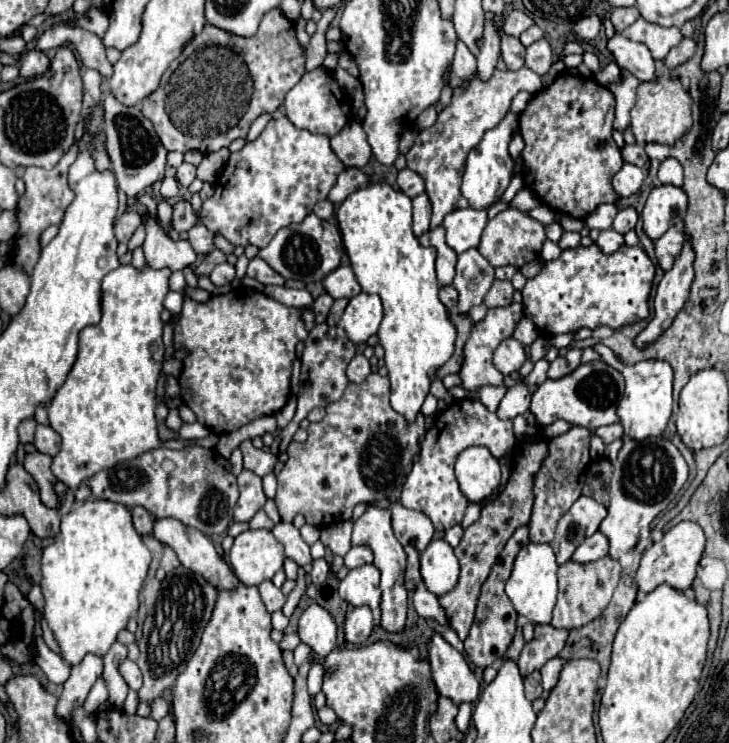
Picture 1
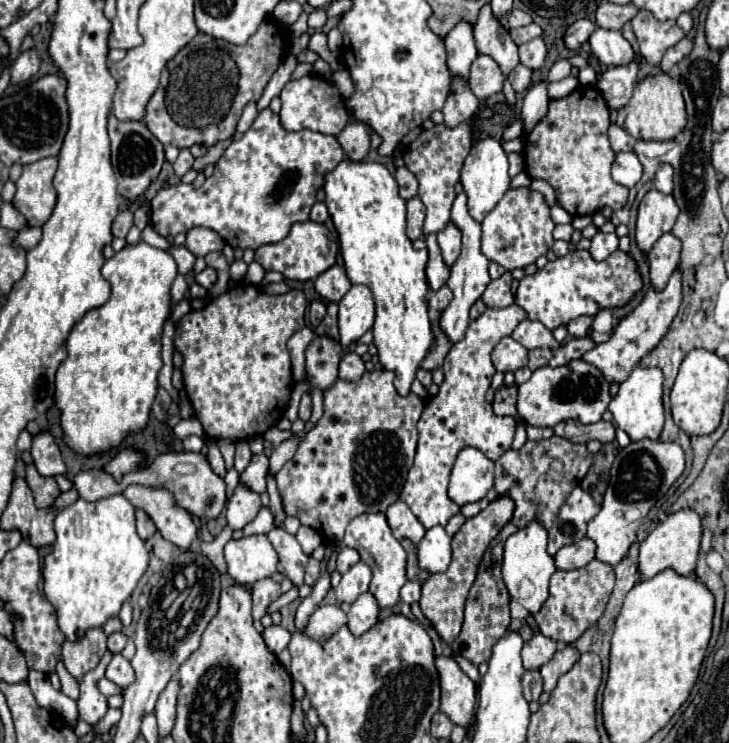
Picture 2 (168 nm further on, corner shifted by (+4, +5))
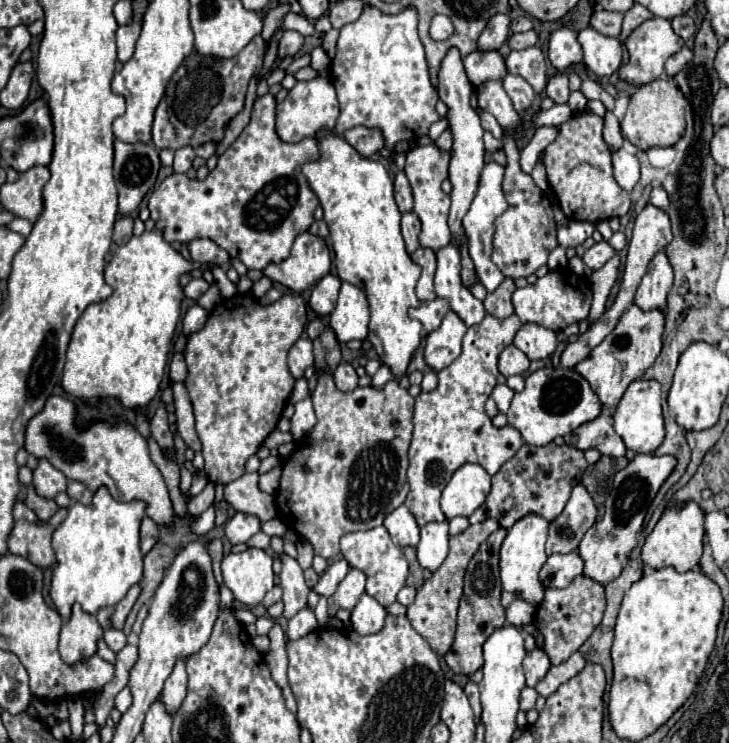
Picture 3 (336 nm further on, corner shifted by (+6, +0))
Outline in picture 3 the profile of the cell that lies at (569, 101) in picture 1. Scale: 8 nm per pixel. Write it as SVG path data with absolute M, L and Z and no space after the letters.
M574 114L568 122L560 124L558 138L544 150L548 184L568 220L600 222L614 216L622 218L630 210L630 194L622 190L612 176L612 158L602 138L602 126L604 120L596 114Z

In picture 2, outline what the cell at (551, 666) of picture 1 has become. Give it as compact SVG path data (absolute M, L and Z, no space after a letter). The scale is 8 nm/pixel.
M566 645L564 649L558 649L554 653L554 657L540 669L542 679L544 679L544 691L550 693L556 687L558 677L562 673L566 673L578 661L578 657L580 657L580 653L574 651L574 647L570 647L570 645Z

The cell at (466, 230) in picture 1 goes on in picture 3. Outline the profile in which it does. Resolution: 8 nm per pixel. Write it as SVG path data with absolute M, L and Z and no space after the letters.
M448 244L438 254L438 270L434 276L434 292L440 298L446 298L450 302L450 308L458 314L458 318L466 326L474 326L482 322L486 316L484 304L470 294L470 290L462 284L462 264L460 264L460 252Z

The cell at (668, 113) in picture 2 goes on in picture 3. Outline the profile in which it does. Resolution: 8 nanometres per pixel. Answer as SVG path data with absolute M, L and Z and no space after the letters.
M654 80L650 84L640 86L628 104L628 112L622 120L622 134L628 138L636 148L648 150L654 146L674 146L686 128L685 108L690 105L686 96L678 90L678 86L670 84L668 80Z

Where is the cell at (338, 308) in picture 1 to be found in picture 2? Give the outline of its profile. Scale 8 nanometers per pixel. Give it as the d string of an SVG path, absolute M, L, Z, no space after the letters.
M328 303L328 313L322 319L322 323L316 327L318 335L330 335L338 339L338 303Z

